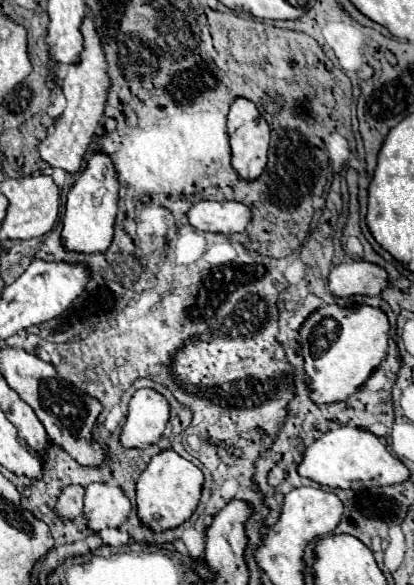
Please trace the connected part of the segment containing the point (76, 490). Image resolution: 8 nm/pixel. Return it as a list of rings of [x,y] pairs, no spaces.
[[[69,485],[57,501],[57,513],[61,519],[77,519],[83,515],[83,493],[81,485]]]

